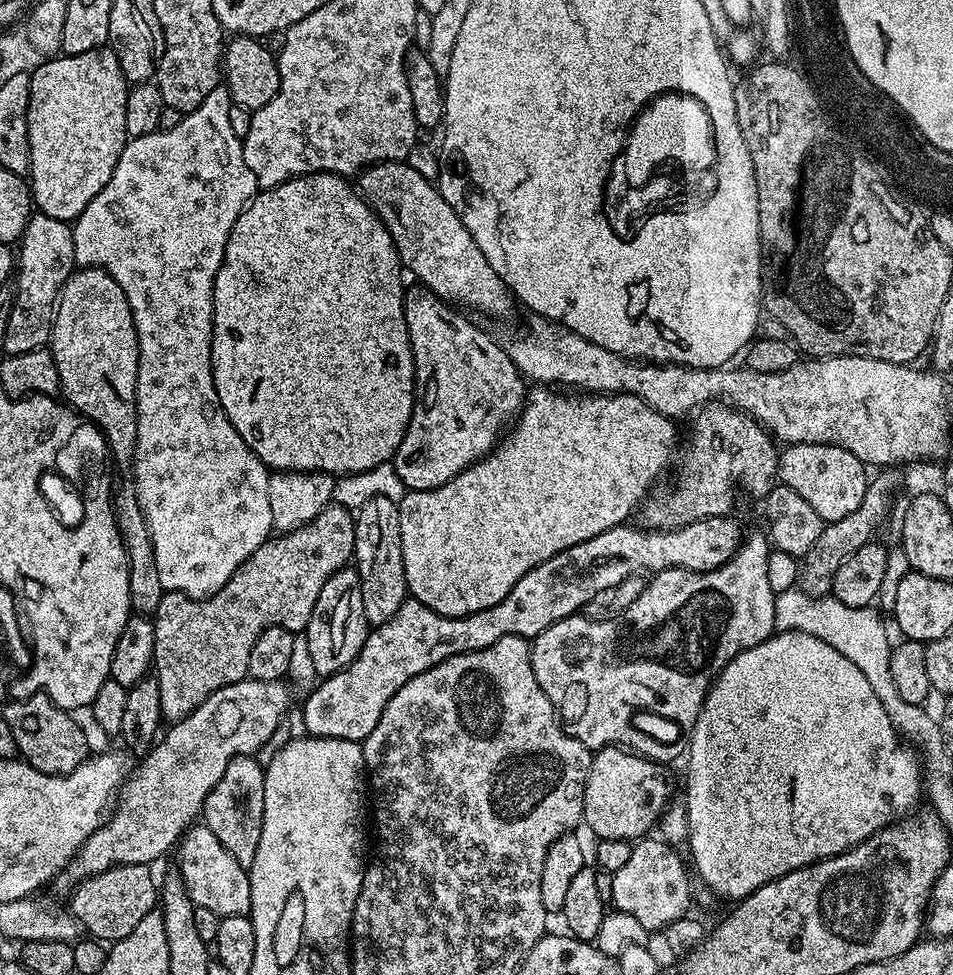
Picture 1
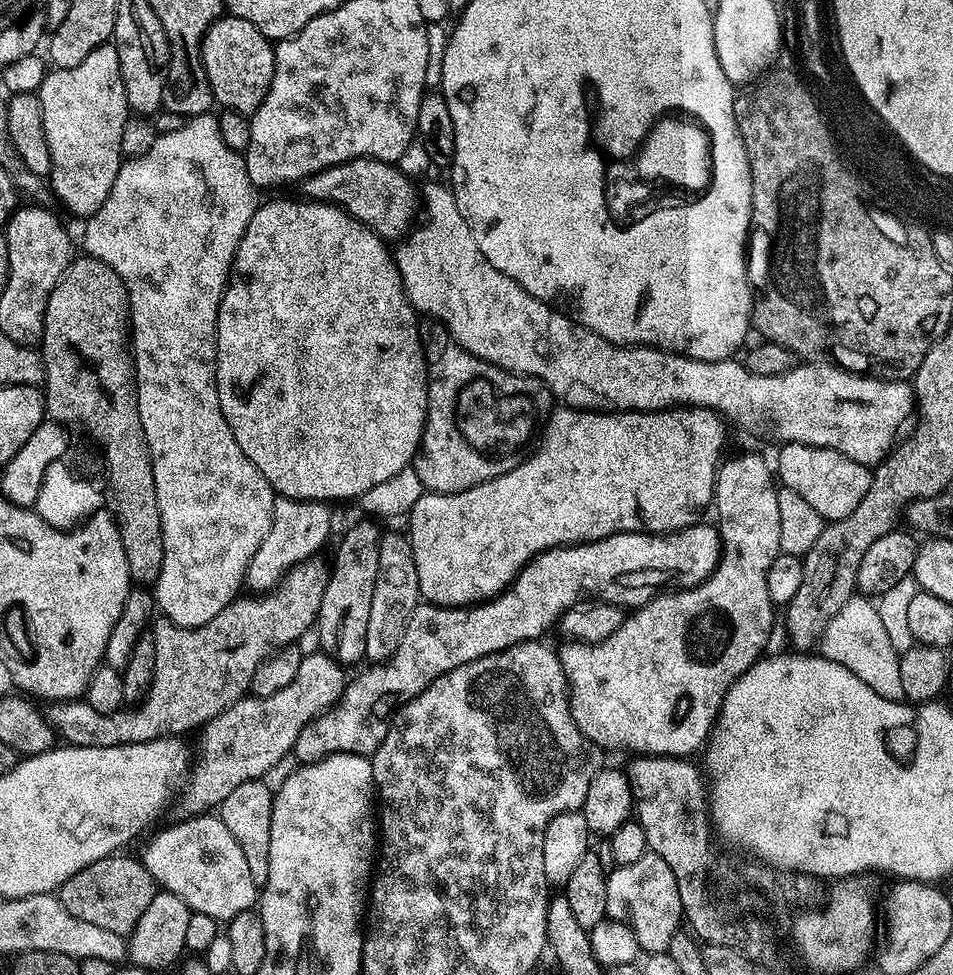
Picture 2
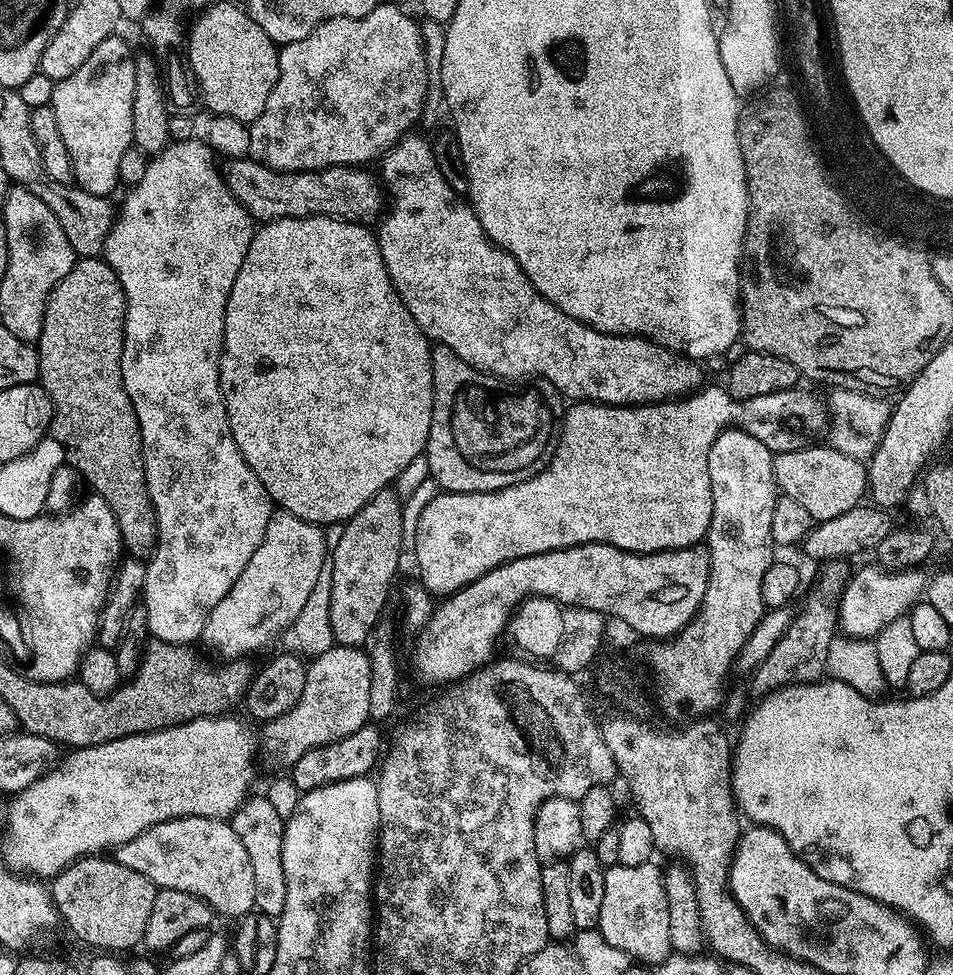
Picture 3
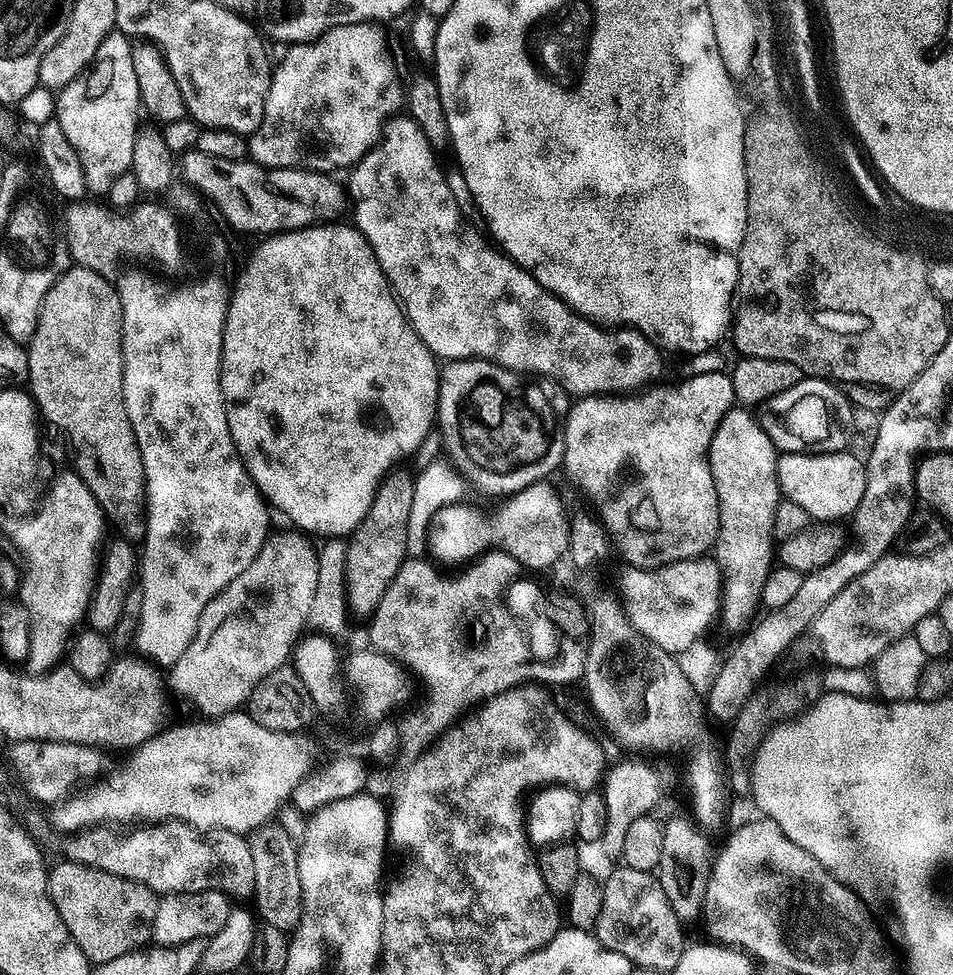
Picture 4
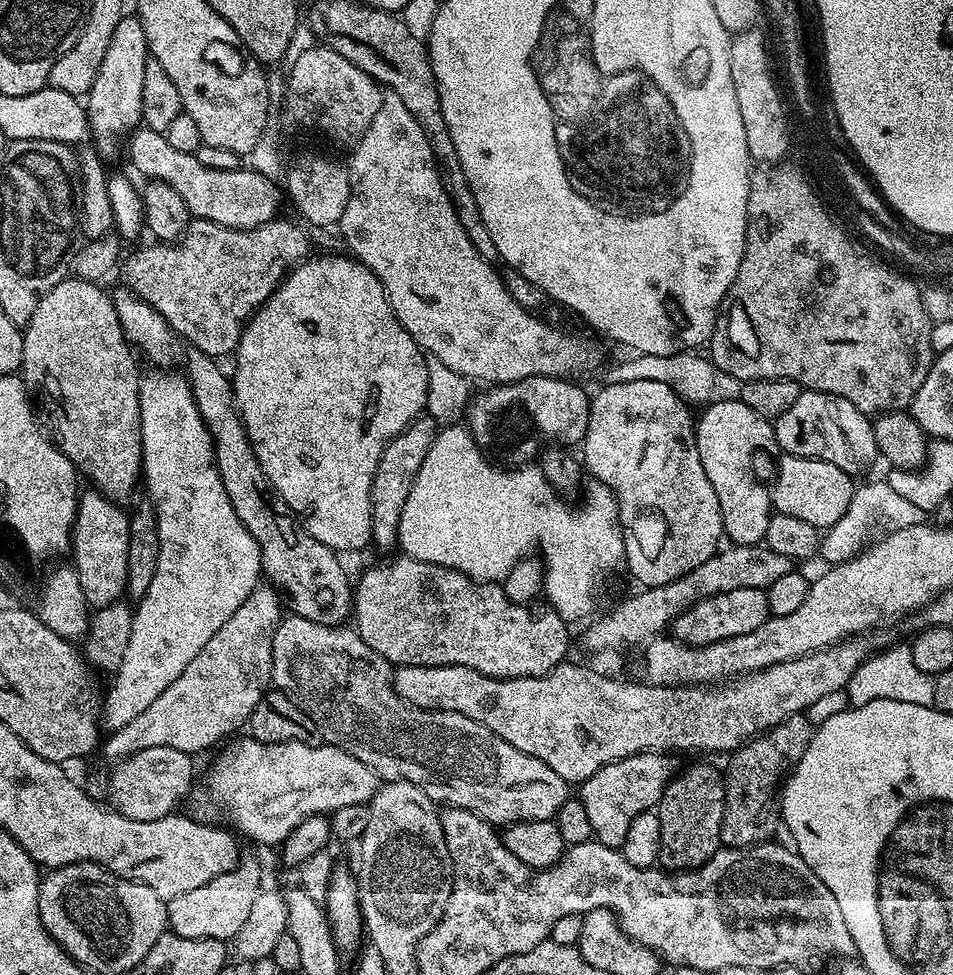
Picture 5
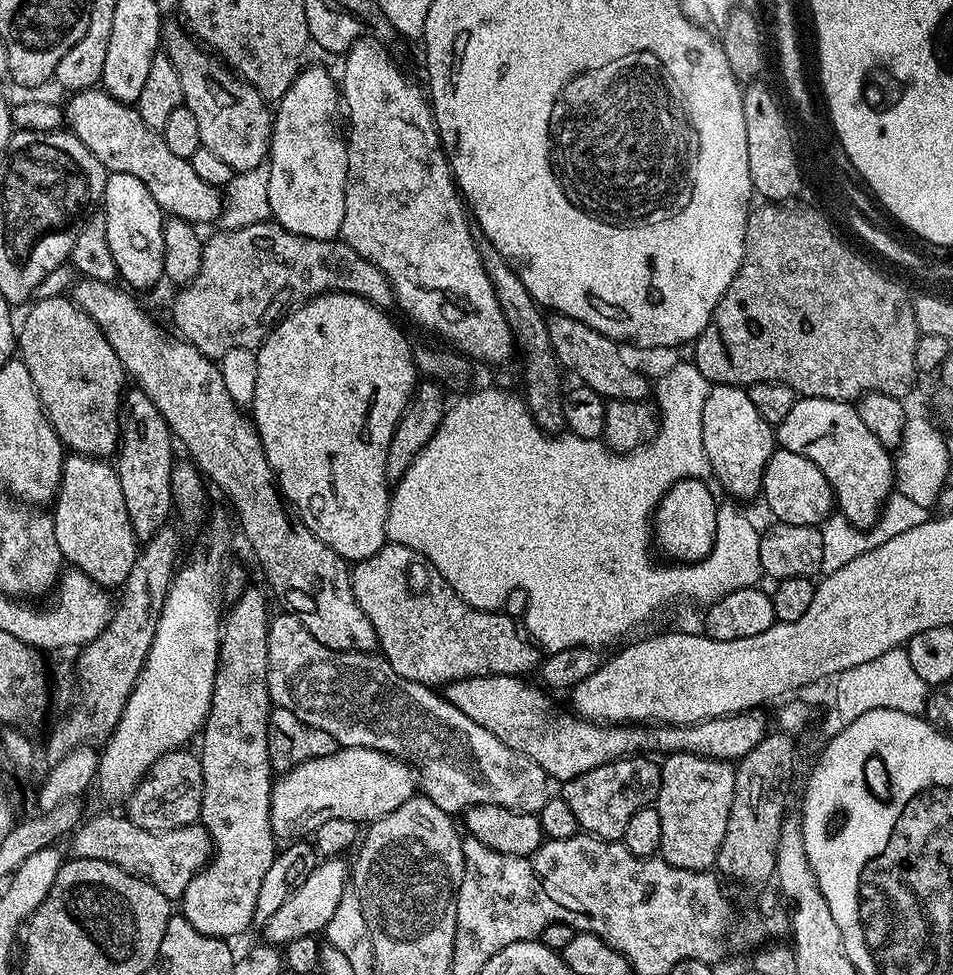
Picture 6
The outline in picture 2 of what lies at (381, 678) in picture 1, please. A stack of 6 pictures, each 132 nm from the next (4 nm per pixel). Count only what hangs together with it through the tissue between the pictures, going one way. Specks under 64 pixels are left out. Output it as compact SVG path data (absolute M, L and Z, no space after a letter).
M697 522L691 524L689 528L684 528L681 532L669 532L667 534L649 534L647 532L623 532L622 534L614 534L607 536L601 540L591 540L588 544L574 544L562 548L551 548L549 552L542 552L534 557L526 567L516 575L516 579L500 593L499 596L494 596L490 600L483 601L475 606L463 608L441 608L438 604L430 604L422 602L415 610L414 614L410 614L410 622L406 622L406 630L402 634L402 638L398 642L398 648L394 650L394 654L388 660L383 662L373 663L372 668L365 670L361 676L356 676L347 681L344 685L344 692L341 693L340 699L331 707L325 709L320 715L314 717L309 724L302 730L302 734L296 739L294 753L296 754L300 764L312 764L315 760L321 760L326 756L333 756L335 752L349 752L350 754L358 754L359 756L371 757L373 752L378 750L378 746L382 742L382 738L386 738L388 733L388 725L401 704L410 702L418 694L422 694L422 690L426 690L426 686L430 686L430 682L434 678L438 678L442 674L446 674L450 670L454 670L458 666L462 666L466 662L474 662L478 658L482 658L486 654L494 654L506 650L510 646L522 643L523 640L540 640L543 637L543 632L548 627L555 625L560 617L564 615L566 610L570 610L576 604L580 604L584 600L599 600L610 604L618 604L621 606L639 606L647 604L653 594L659 593L661 590L667 589L671 580L677 580L677 585L680 588L691 588L697 584L701 584L711 572L716 569L716 565L720 562L720 554L722 545L720 543L720 533L715 527L712 528L705 522Z

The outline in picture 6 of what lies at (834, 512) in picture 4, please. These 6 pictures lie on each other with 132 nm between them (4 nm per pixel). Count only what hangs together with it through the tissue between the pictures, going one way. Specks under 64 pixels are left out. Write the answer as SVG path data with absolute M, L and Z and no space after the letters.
M782 447L773 451L764 467L762 500L768 503L769 510L776 515L779 523L790 526L820 526L834 512L832 487L826 474L822 474L810 458L802 458L802 454L794 454L794 450Z

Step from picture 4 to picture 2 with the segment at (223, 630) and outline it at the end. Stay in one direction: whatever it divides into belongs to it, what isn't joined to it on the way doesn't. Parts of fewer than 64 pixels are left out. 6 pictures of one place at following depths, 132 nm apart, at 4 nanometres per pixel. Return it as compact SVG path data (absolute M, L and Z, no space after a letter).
M285 496L274 502L270 530L266 538L262 538L259 550L248 563L247 587L252 590L270 590L279 583L296 564L311 559L327 540L330 540L330 518L332 508L318 500L291 500Z

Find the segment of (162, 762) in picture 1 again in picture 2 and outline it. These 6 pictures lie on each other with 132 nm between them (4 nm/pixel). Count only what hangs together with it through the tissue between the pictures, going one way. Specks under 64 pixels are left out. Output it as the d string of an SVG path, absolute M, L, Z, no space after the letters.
M323 651L310 653L298 666L298 674L294 674L290 686L269 696L246 694L204 725L199 733L197 768L193 770L180 800L183 815L203 816L219 809L220 803L237 786L242 786L242 782L261 779L284 755L291 753L304 727L340 699L346 683L344 672L345 669L332 657L325 656Z

